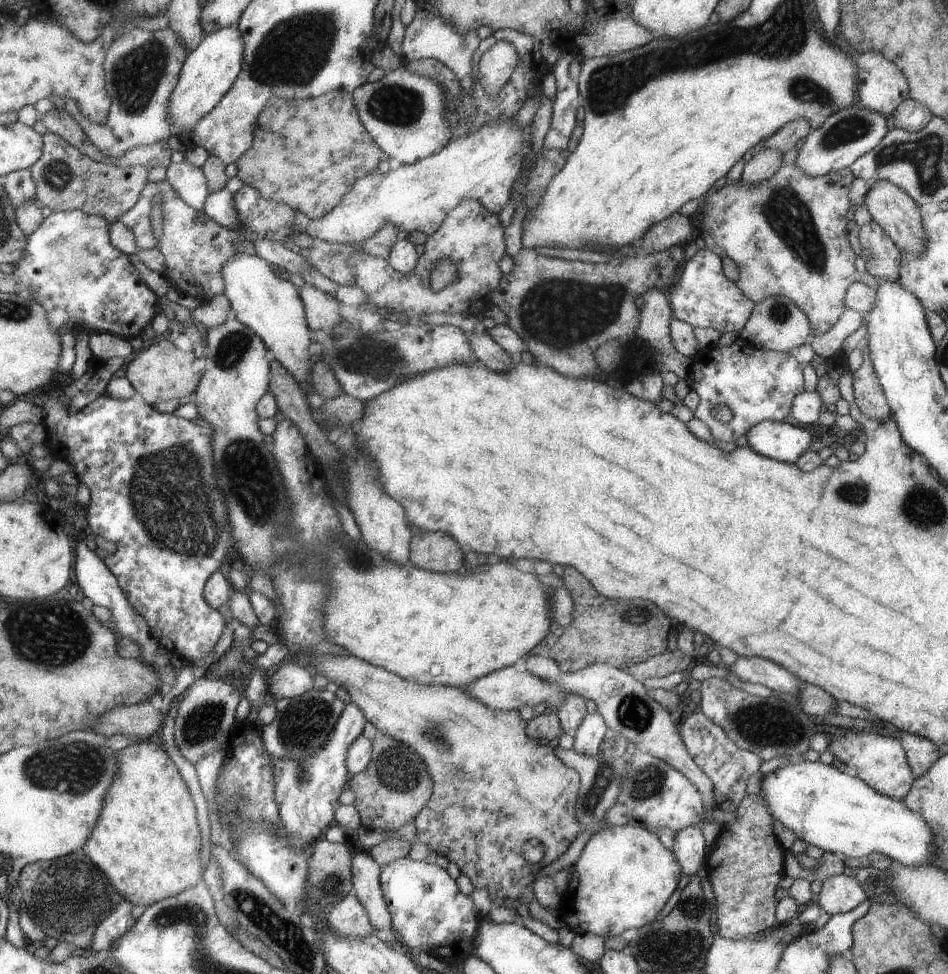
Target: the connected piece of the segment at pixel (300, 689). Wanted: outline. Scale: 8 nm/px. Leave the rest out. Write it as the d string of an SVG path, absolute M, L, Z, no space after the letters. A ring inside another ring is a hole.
M285 664L267 679L269 698L294 698L312 689L314 678L299 666Z

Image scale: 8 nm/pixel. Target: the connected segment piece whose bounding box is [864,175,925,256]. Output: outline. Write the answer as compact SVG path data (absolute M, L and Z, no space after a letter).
M885 175L877 181L871 182L870 187L866 193L864 204L871 219L892 238L897 249L909 252L911 256L921 254L921 250L925 247L925 234L923 217L919 215L919 206L916 202L903 189L891 184Z

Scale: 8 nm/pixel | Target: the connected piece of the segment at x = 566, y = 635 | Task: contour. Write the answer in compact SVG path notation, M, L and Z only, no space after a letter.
M565 566L561 578L573 600L573 622L563 630L557 642L549 649L548 658L564 672L575 672L597 663L627 669L630 665L661 654L666 650L665 640L675 637L679 629L675 620L669 620L655 604L647 600L613 602L595 594L593 586L575 568Z

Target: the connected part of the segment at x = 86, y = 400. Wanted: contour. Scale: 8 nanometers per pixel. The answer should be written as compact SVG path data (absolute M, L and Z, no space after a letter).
M92 357L86 373L66 387L65 404L69 406L69 410L79 412L87 404L91 404L97 396L106 394L107 386L115 376L115 372L121 370L126 362L126 358L111 358L111 360L102 361L97 357Z

